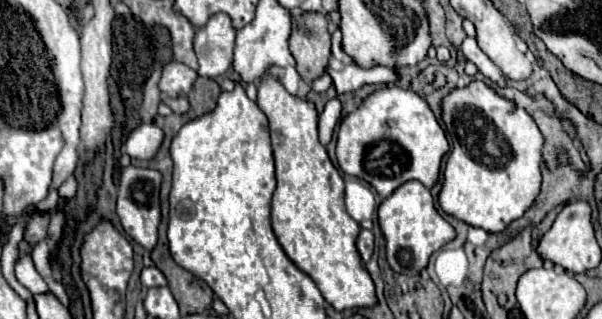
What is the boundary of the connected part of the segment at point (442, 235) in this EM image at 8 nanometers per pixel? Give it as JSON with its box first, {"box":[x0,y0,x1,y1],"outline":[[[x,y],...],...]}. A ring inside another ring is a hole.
{"box":[378,180,456,276],"outline":[[[416,180],[402,184],[398,190],[392,192],[392,196],[388,196],[380,204],[378,220],[386,238],[390,268],[408,276],[420,274],[420,270],[426,268],[430,256],[456,238],[456,230],[436,212],[430,190]]]}

